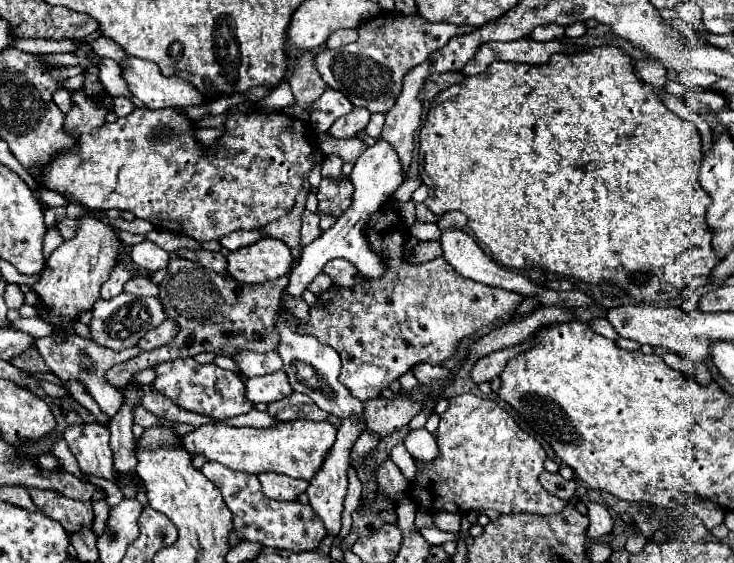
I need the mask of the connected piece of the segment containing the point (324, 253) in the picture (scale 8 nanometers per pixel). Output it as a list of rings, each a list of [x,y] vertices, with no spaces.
[[[378,138],[376,144],[370,146],[356,160],[350,180],[356,186],[356,190],[352,194],[352,204],[348,206],[348,212],[342,212],[340,220],[330,230],[326,230],[318,240],[310,242],[308,246],[302,248],[302,258],[294,266],[288,286],[284,288],[290,298],[302,298],[302,292],[308,288],[308,284],[322,272],[324,264],[334,258],[344,258],[344,260],[352,262],[360,270],[360,274],[368,276],[370,280],[378,280],[380,276],[384,276],[384,260],[380,260],[380,256],[376,256],[368,248],[368,240],[364,240],[364,224],[368,224],[368,216],[372,216],[372,212],[376,212],[376,208],[382,208],[382,204],[388,202],[388,198],[404,182],[402,164],[400,164],[400,158],[396,156],[396,150],[386,140]]]

